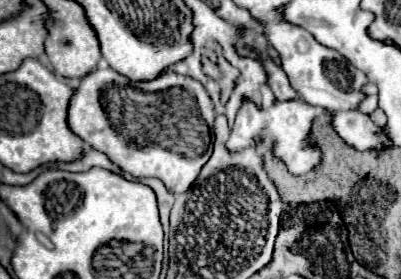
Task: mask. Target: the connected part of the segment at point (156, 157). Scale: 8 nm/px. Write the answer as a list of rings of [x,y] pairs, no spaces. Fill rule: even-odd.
[[[111,67],[93,69],[73,91],[71,105],[67,109],[67,125],[77,137],[81,137],[93,149],[105,153],[121,171],[133,175],[135,179],[157,177],[175,195],[185,193],[197,179],[205,161],[209,161],[213,153],[213,119],[215,109],[205,87],[187,75],[173,71],[163,71],[151,81],[131,81]]]

